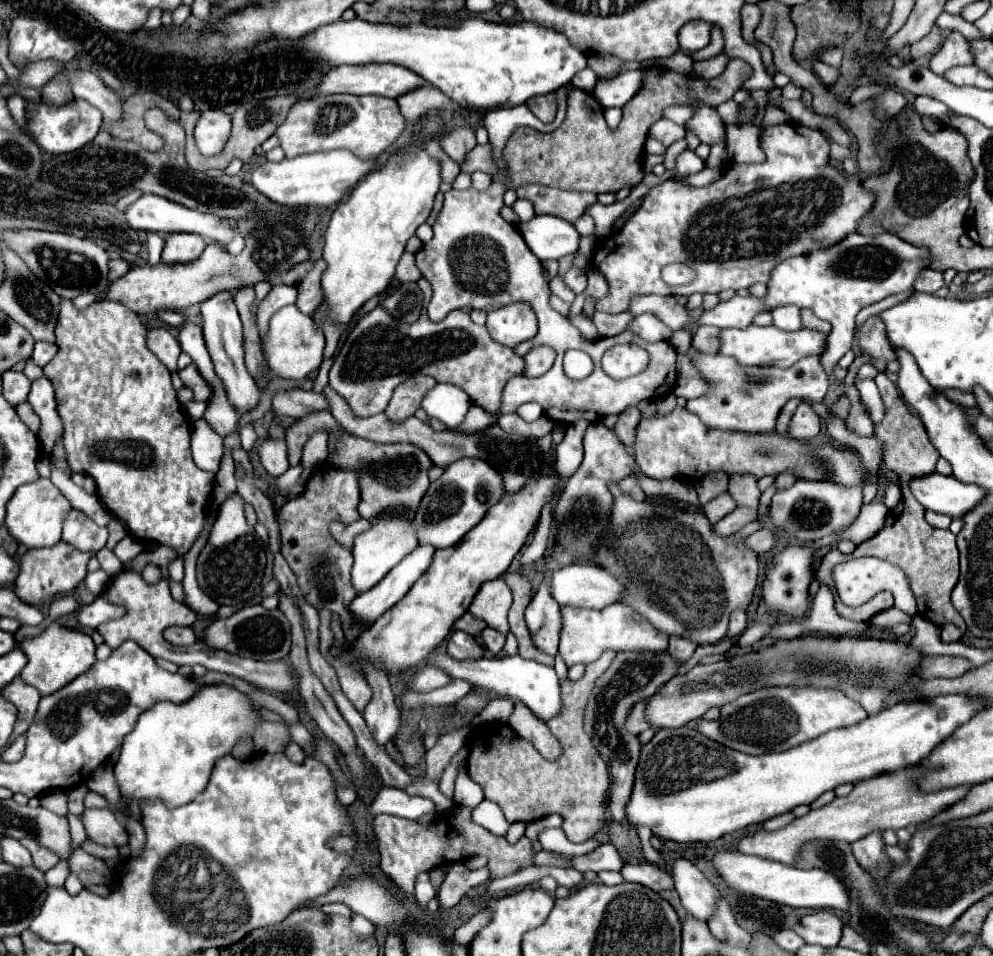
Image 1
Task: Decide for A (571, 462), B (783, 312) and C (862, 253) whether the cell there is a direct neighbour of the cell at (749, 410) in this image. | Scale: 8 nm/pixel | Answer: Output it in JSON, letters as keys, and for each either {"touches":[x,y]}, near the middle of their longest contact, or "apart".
{"A":"apart","B":"apart","C":{"touches":[826,376]}}

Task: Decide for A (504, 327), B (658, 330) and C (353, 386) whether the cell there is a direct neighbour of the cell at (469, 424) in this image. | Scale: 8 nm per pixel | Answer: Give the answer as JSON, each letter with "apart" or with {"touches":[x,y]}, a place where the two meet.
{"A":"apart","B":"apart","C":{"touches":[484,409]}}

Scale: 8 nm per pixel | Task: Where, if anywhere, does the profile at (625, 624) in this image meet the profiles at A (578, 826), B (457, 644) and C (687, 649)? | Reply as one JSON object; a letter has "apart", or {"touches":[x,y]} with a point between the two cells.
{"A":{"touches":[601,656]},"B":"apart","C":{"touches":[668,644]}}

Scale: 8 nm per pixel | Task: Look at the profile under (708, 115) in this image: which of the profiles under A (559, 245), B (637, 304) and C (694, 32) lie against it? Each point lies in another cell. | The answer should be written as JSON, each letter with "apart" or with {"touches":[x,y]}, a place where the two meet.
{"A":"apart","B":"apart","C":"apart"}

